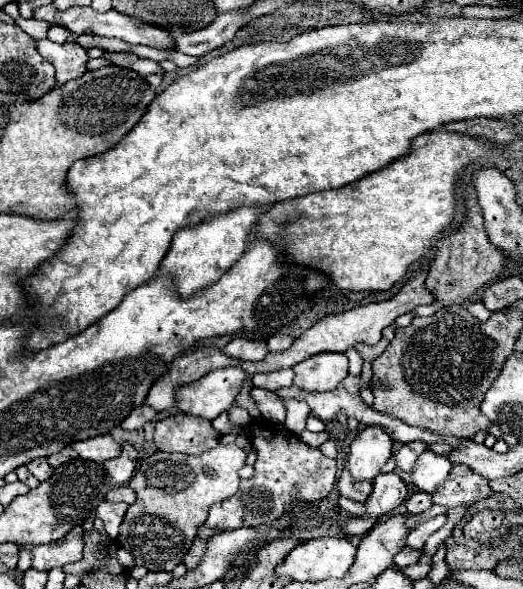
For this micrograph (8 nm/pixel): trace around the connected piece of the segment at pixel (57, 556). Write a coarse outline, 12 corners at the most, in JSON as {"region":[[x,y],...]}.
{"region":[[82,528],[58,542],[32,546],[32,568],[50,568],[82,558]]}

